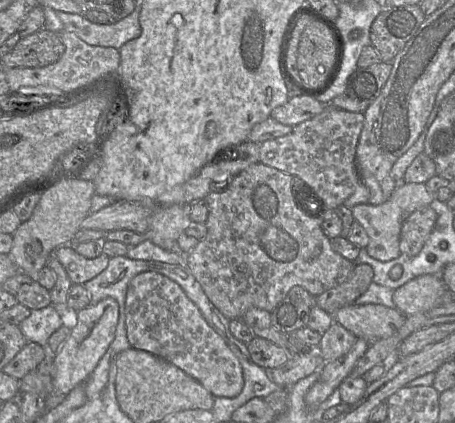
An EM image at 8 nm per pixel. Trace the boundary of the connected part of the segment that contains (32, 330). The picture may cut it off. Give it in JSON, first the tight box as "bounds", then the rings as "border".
{"bounds":[19,304,69,358],"border":[[[53,304],[42,309],[33,309],[19,327],[28,342],[34,342],[45,348],[45,357],[52,358],[47,346],[49,337],[61,326],[69,327],[69,317],[62,311],[56,311]]]}

